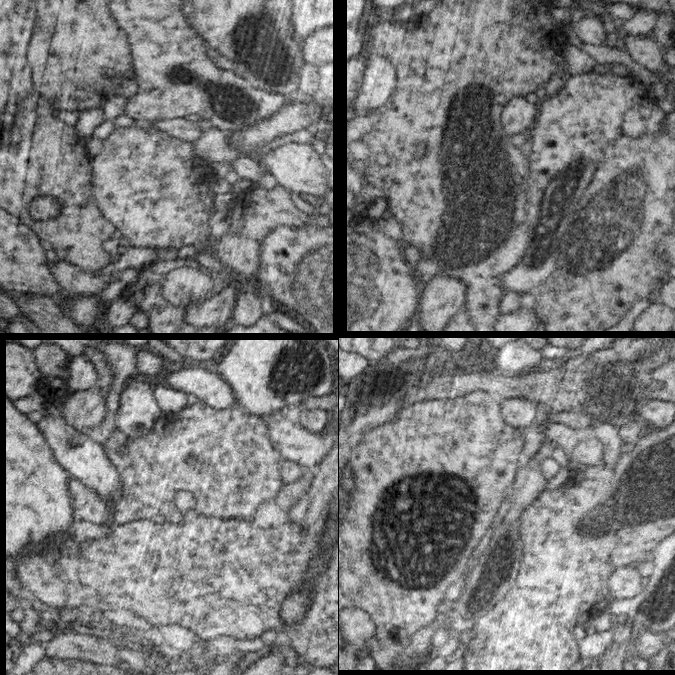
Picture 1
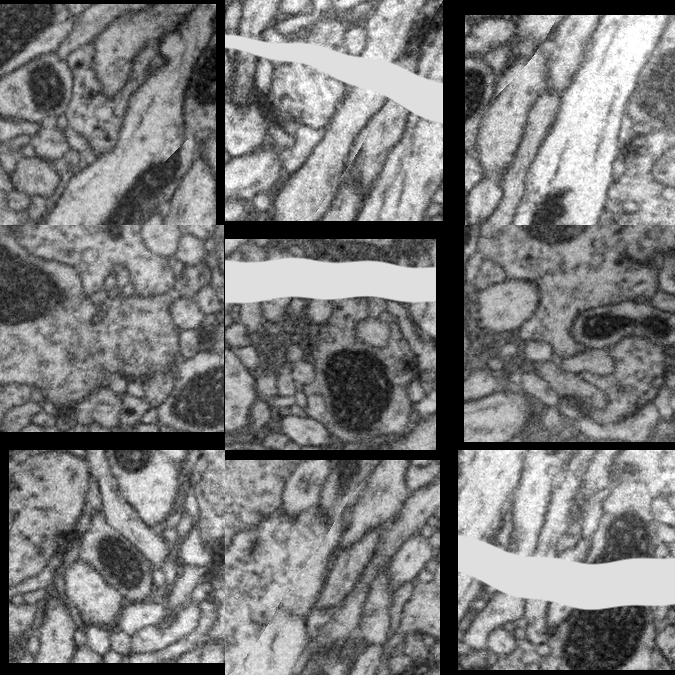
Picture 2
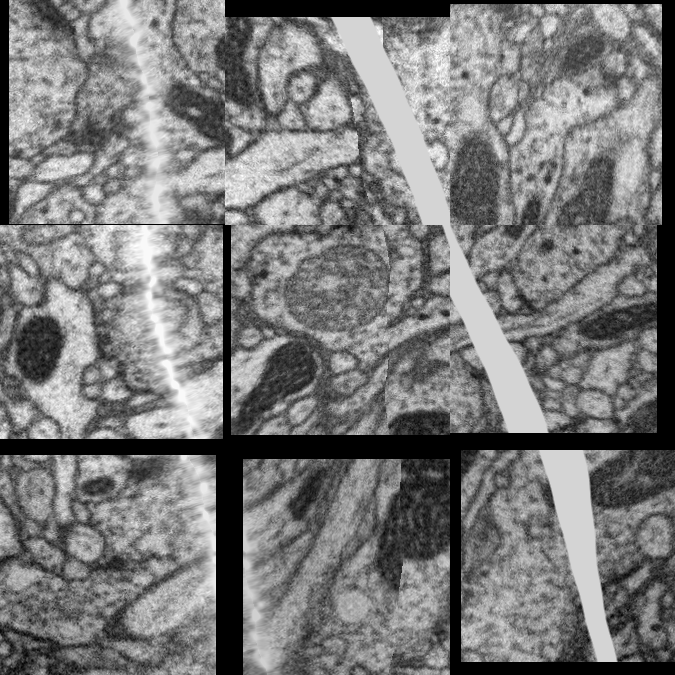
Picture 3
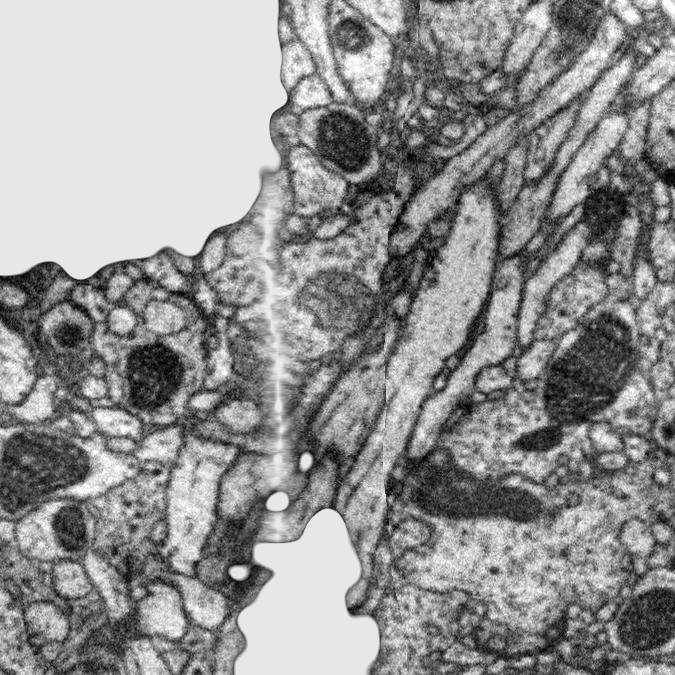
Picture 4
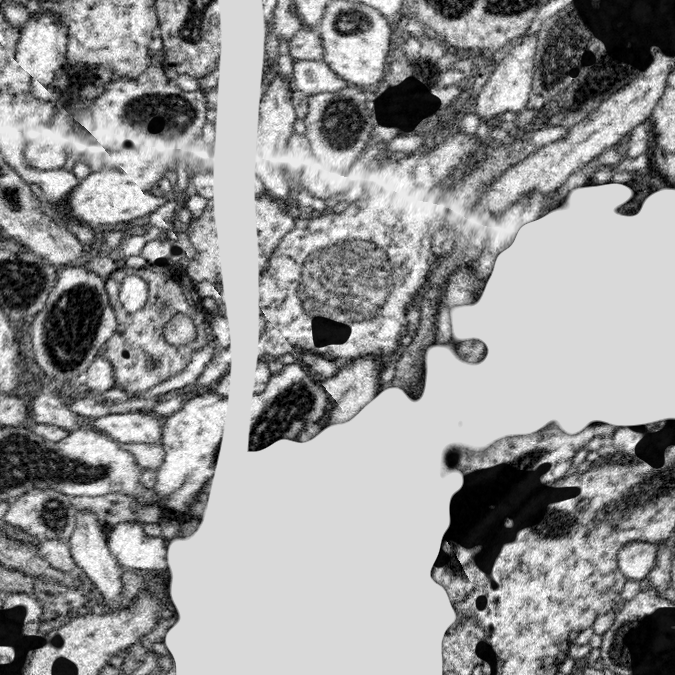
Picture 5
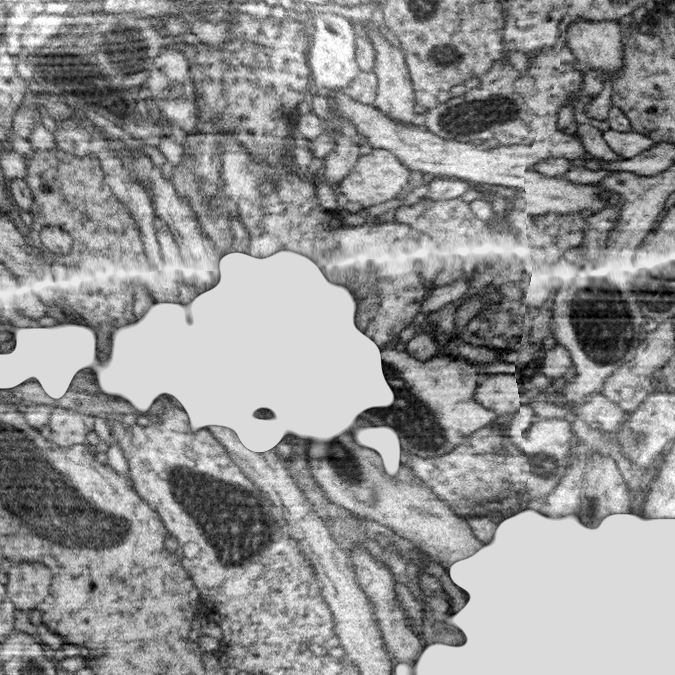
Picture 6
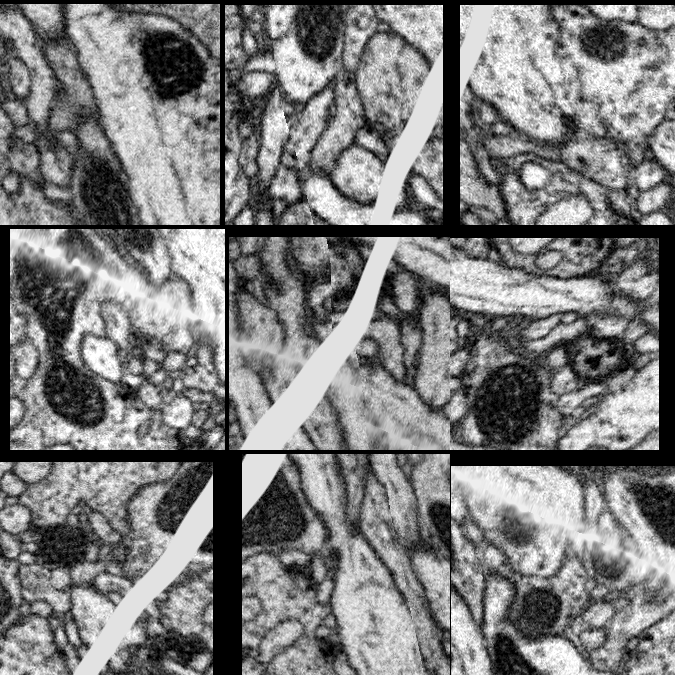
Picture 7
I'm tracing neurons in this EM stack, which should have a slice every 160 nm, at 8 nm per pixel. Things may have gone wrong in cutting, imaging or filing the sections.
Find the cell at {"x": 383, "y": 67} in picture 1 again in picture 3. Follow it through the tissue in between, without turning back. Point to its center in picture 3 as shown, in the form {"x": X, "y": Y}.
{"x": 282, "y": 159}

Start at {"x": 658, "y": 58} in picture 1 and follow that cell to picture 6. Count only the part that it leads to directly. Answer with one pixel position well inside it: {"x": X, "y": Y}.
{"x": 36, "y": 34}

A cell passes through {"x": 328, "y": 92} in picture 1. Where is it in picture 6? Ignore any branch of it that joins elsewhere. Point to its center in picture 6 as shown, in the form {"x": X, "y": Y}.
{"x": 332, "y": 59}

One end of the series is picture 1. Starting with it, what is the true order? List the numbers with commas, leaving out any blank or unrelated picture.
1, 3, 6, 5, 4, 2, 7

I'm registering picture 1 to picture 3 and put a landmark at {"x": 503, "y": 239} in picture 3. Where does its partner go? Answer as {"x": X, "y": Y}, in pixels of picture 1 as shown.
{"x": 520, "y": 272}

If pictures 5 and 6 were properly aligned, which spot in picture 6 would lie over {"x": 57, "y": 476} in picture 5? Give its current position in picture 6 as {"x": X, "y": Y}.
{"x": 592, "y": 470}

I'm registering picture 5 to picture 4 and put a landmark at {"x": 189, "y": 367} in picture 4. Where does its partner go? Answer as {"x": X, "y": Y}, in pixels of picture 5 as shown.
{"x": 185, "y": 359}

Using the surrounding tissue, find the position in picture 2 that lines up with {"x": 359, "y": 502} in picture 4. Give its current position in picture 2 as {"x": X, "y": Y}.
{"x": 602, "y": 73}

